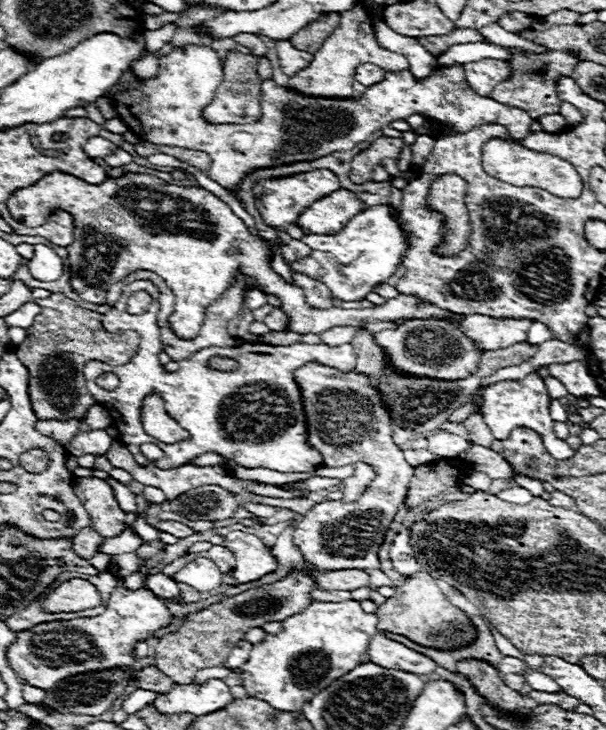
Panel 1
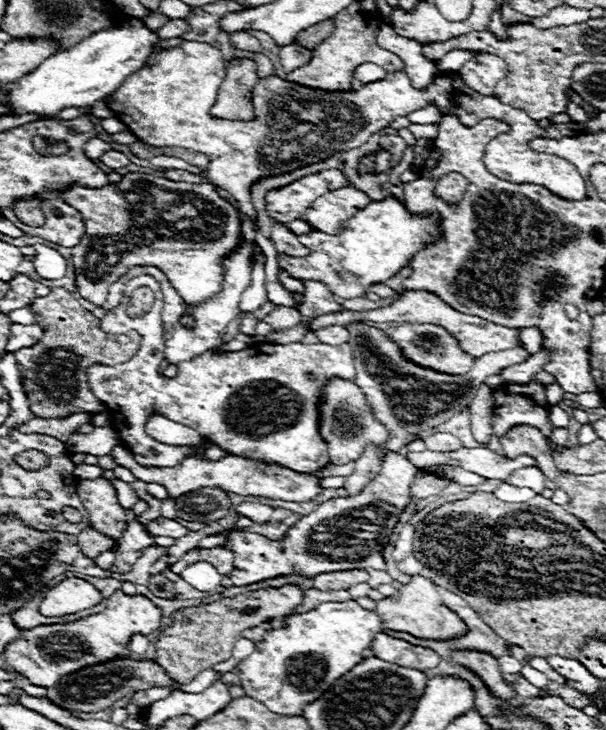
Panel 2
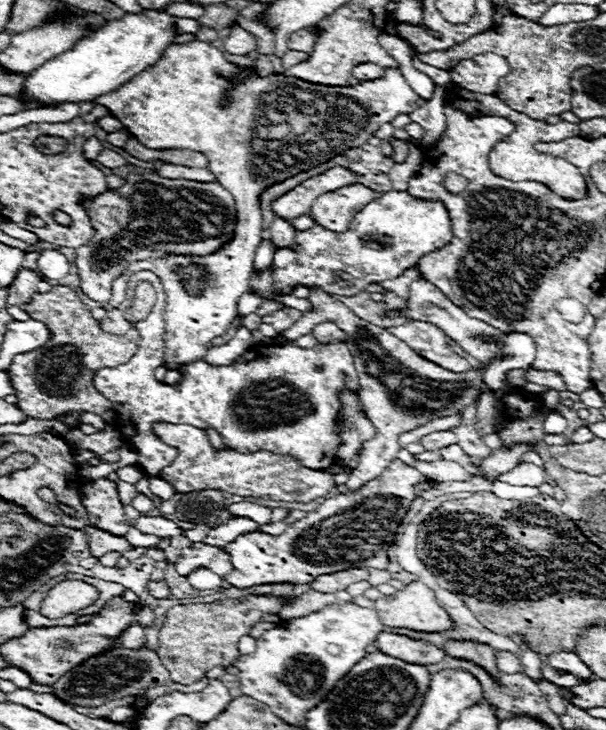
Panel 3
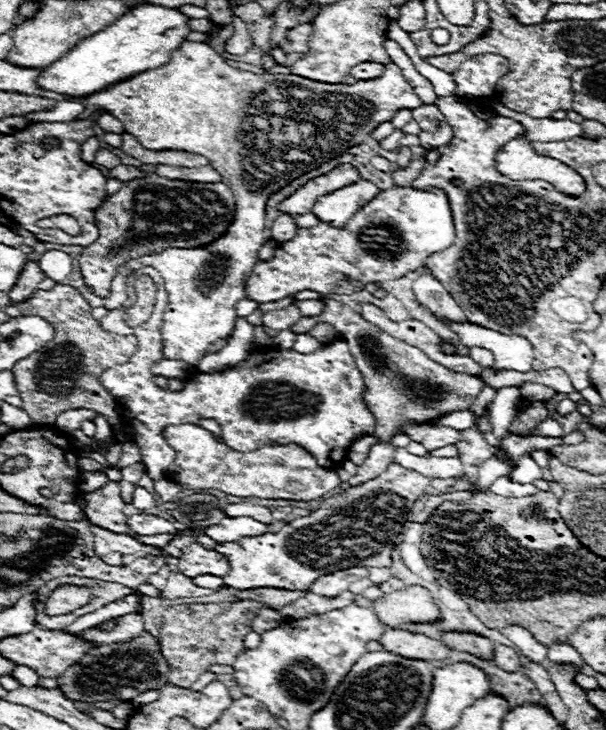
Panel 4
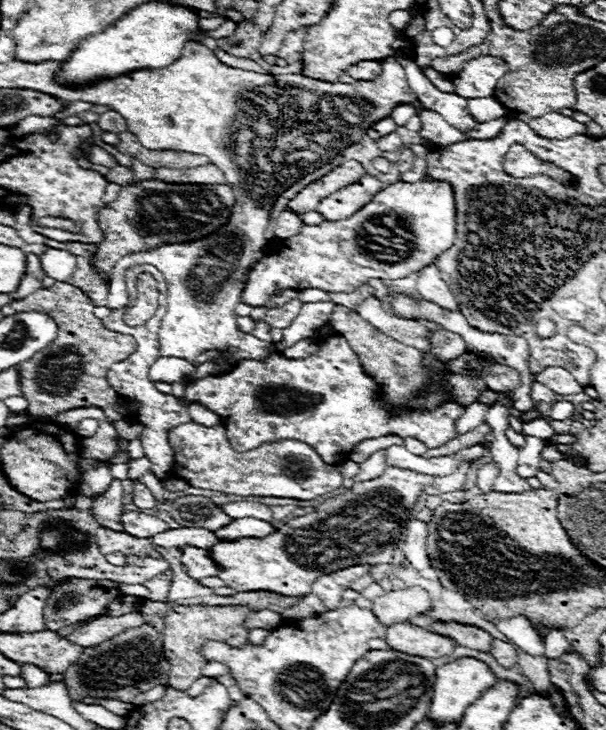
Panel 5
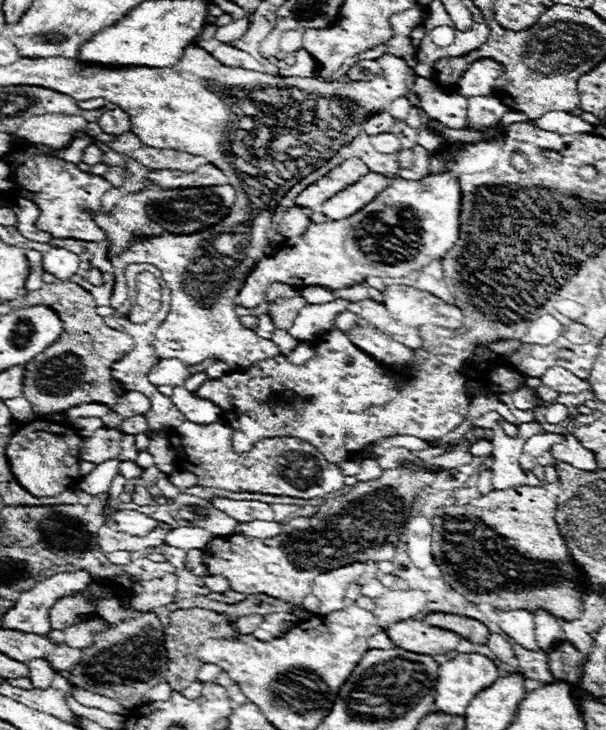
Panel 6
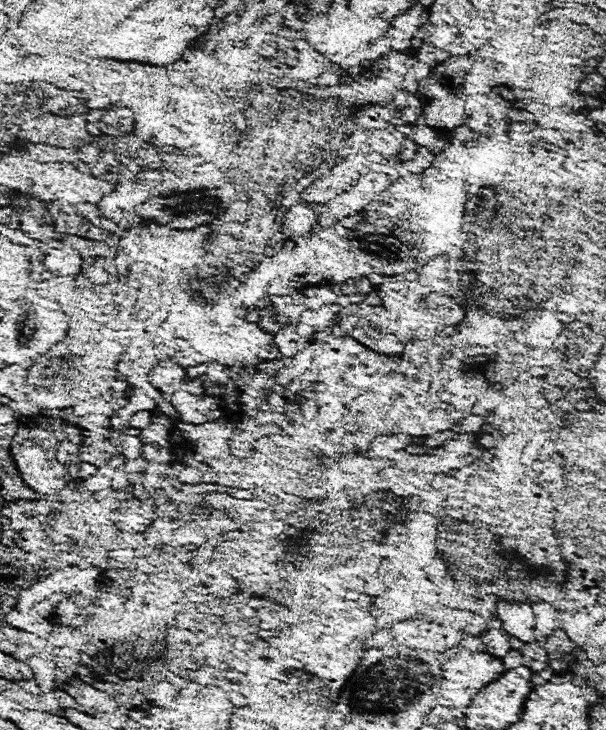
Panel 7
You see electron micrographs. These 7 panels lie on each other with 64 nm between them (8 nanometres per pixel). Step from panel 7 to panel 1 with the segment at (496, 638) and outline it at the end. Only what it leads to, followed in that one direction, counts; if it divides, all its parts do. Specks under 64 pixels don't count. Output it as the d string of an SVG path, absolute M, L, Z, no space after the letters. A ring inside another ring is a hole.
M504 656L498 664L498 670L502 674L522 674L526 670L526 664L518 658L512 658L512 656Z

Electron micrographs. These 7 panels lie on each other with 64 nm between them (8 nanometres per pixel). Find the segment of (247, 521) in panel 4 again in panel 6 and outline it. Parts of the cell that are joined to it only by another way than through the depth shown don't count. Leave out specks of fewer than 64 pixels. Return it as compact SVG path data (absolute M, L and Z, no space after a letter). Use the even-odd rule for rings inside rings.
M258 520L258 522L250 522L250 524L238 524L238 528L234 532L244 534L244 536L256 536L256 538L272 538L282 532L282 524Z

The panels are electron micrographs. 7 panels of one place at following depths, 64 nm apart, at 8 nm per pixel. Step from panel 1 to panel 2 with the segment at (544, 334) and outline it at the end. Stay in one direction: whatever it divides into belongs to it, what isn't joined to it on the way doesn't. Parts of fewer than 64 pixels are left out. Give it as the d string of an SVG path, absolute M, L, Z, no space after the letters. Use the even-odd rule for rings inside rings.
M526 328L518 332L518 346L524 348L530 356L534 356L540 350L542 344L542 334L536 328Z

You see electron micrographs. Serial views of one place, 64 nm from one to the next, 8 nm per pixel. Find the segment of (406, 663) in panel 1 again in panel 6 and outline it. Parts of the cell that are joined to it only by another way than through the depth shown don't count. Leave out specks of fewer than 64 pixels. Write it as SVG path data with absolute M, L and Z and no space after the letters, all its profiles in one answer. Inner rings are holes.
M402 620L386 632L396 646L428 656L446 654L460 644L460 636L456 636L454 632L428 626L422 620Z

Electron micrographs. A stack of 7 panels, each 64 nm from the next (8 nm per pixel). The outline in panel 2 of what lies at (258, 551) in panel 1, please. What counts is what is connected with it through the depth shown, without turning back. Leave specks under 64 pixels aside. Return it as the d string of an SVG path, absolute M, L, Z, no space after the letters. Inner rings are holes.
M334 380L330 386L326 386L326 398L322 402L322 436L328 442L328 454L332 464L346 464L352 460L358 460L362 456L364 446L368 442L384 442L388 440L388 432L384 426L380 426L368 406L368 400L364 398L362 390L346 380ZM386 454L384 466L368 486L355 496L331 498L296 524L290 526L288 536L282 540L270 540L254 532L232 532L226 548L234 552L234 570L228 574L234 586L248 586L278 576L308 576L314 578L322 572L338 572L344 568L374 568L386 570L382 556L388 544L394 524L404 508L412 502L410 484L414 482L418 468L400 454Z

